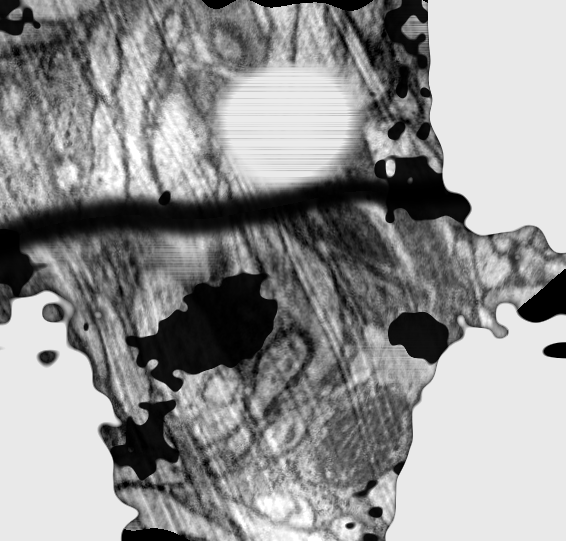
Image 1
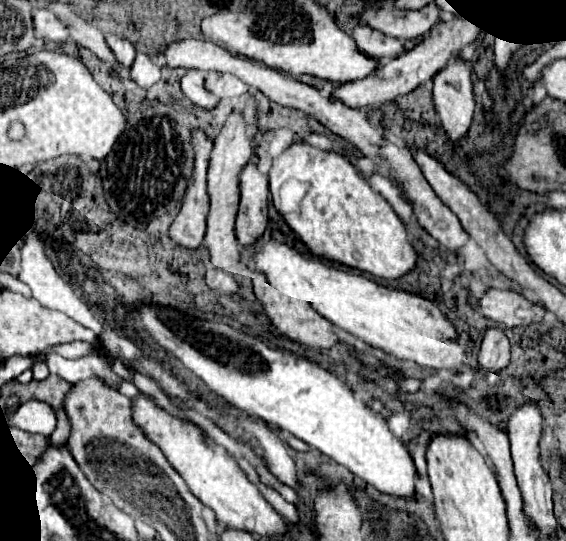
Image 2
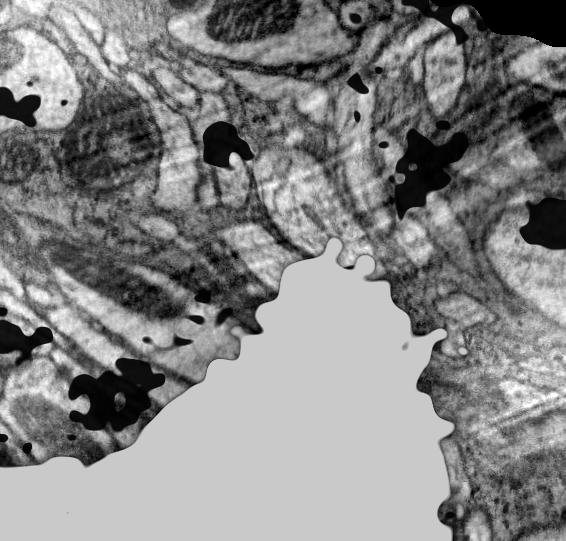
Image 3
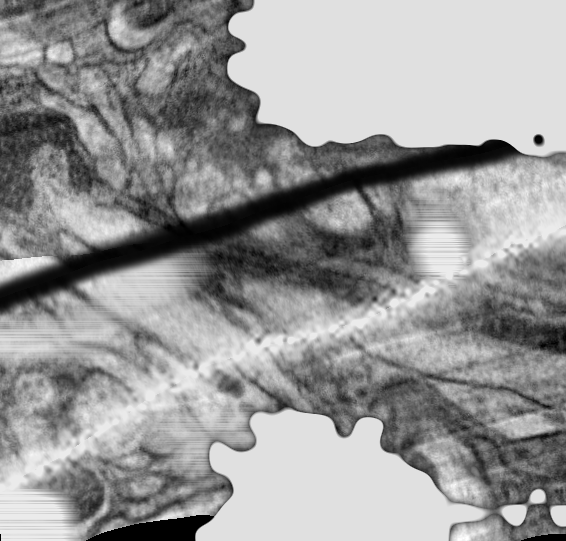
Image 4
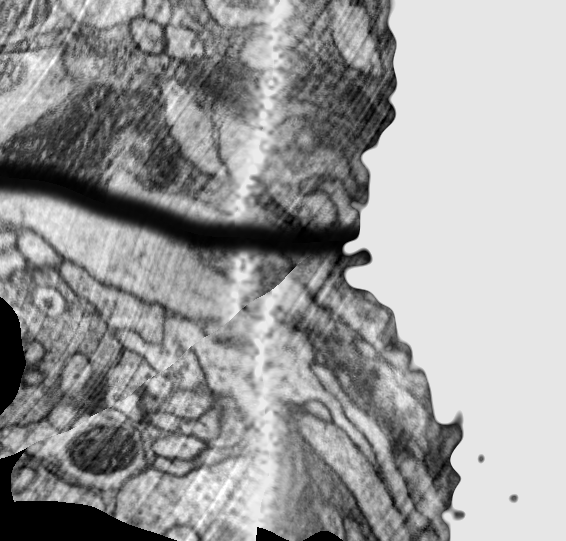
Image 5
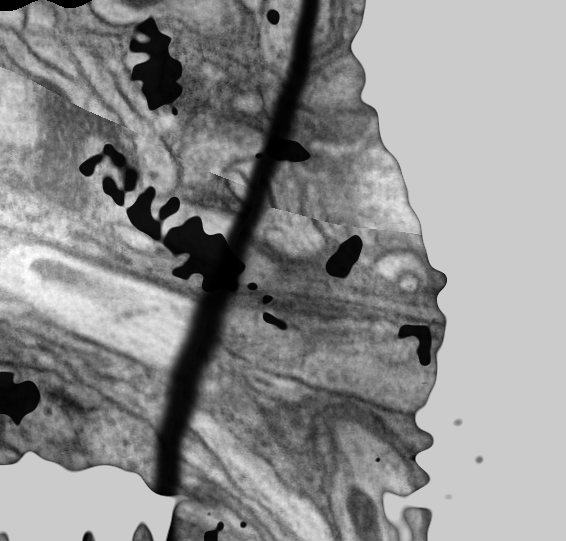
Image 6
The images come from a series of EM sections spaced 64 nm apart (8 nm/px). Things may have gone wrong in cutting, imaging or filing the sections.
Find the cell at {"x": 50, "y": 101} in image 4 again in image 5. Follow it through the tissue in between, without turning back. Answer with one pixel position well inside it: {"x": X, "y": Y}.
{"x": 193, "y": 128}

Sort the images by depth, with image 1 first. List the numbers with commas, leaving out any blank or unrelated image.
1, 2, 3, 6, 4, 5

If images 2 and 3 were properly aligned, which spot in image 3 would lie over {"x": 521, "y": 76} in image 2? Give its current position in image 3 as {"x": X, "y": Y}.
{"x": 508, "y": 59}

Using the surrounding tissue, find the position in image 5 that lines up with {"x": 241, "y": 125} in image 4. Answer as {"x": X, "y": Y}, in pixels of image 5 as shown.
{"x": 342, "y": 108}

